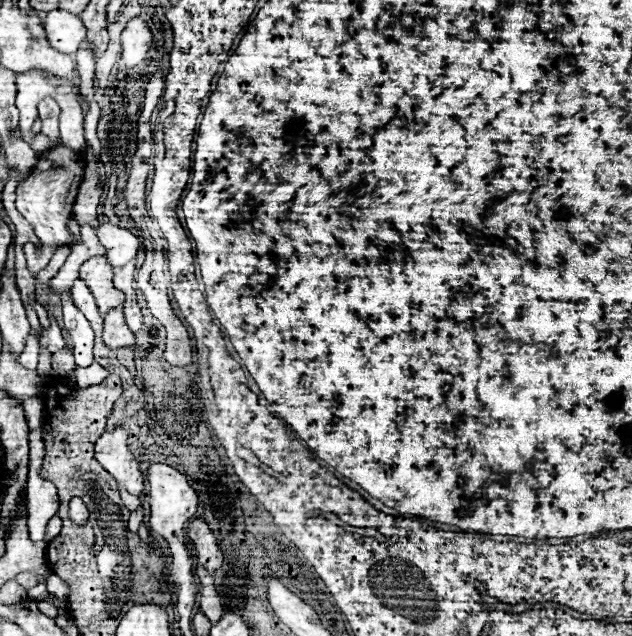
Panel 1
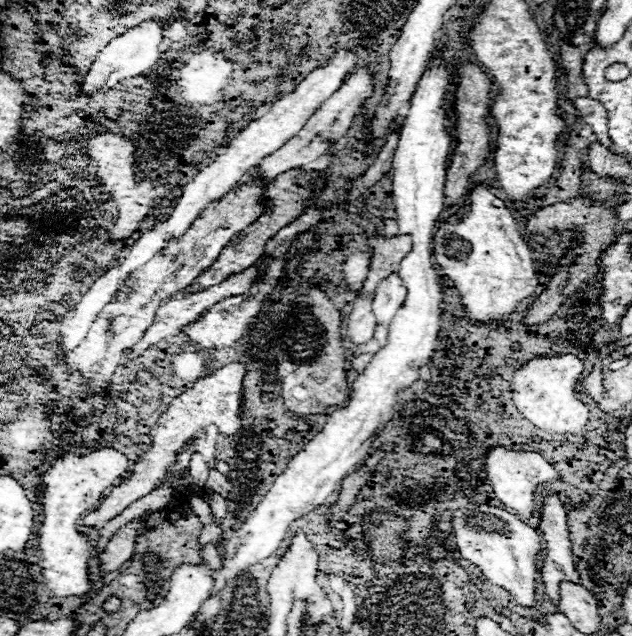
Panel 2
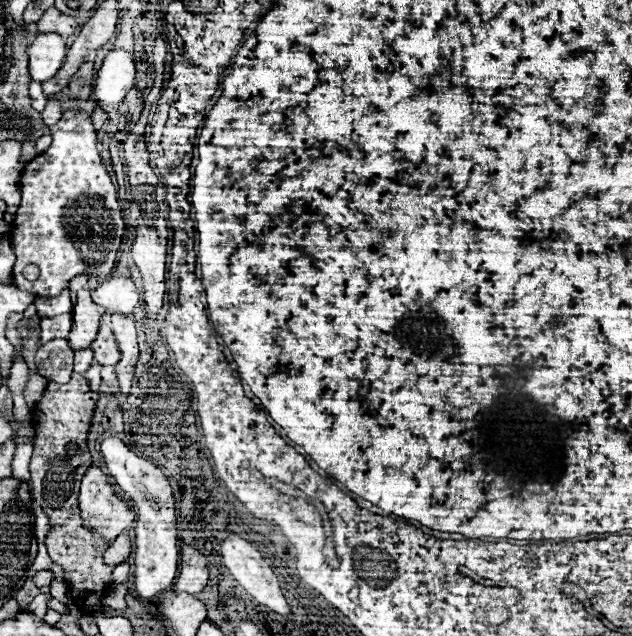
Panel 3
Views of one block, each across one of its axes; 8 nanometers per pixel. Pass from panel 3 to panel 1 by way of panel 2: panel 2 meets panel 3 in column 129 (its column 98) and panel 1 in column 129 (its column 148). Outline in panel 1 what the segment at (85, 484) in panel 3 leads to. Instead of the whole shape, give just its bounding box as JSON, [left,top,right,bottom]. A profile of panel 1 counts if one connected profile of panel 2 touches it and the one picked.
[96,426,144,494]

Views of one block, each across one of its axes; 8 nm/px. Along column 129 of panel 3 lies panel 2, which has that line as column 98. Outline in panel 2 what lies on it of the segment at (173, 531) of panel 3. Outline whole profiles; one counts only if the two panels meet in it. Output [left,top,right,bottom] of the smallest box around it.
[40,448,130,596]

